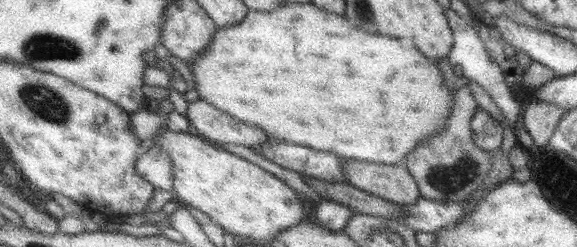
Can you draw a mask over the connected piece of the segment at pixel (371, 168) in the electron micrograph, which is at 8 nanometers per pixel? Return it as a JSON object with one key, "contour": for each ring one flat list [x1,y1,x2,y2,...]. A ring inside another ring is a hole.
{"contour":[[347,159,344,171,348,181,396,204,417,203,423,195,420,183,405,163,380,164]]}

